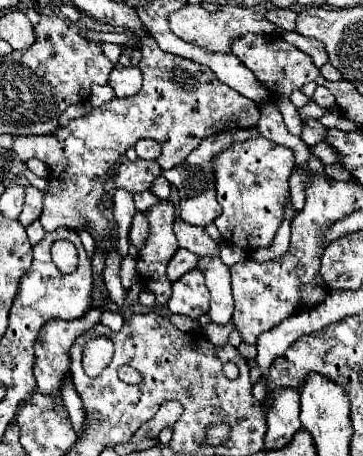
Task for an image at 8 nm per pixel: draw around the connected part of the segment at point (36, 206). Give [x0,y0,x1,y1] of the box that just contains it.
[19,186,43,226]

